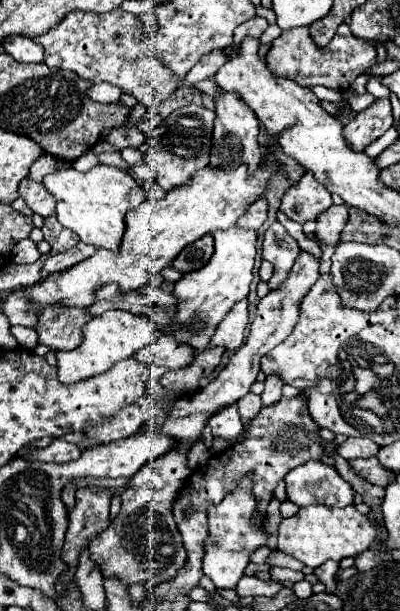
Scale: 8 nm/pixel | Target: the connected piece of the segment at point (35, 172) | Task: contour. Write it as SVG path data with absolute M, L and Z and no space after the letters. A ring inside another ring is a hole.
M43 153L31 166L28 177L38 183L42 183L45 176L57 171L56 159L49 154Z

